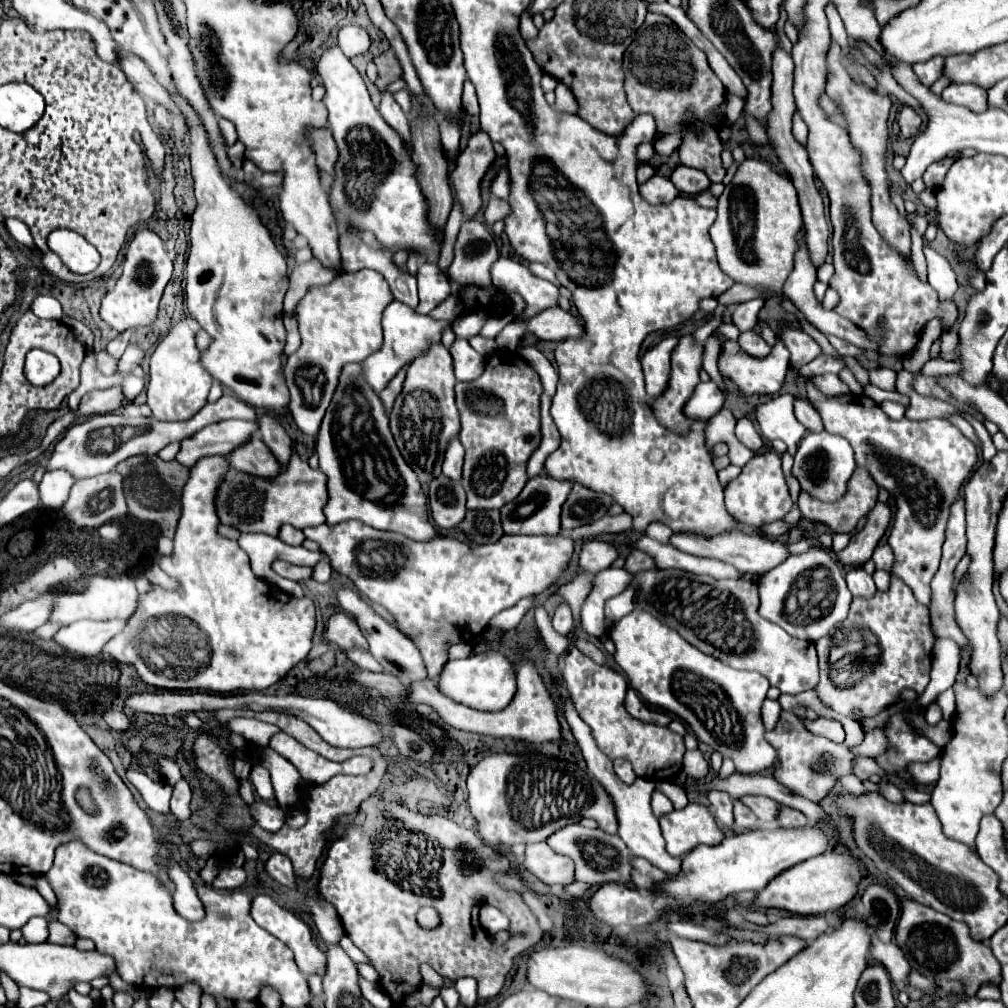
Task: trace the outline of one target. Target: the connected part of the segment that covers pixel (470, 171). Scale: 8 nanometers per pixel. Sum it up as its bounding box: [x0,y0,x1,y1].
[451,130,495,216]

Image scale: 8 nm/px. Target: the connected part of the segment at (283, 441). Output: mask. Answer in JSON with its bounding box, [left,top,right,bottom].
[259,416,291,466]

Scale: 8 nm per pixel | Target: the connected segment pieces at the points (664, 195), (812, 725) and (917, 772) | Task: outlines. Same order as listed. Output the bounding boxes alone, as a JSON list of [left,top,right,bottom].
[[639,174,681,204],[803,718,845,742],[911,756,941,784]]

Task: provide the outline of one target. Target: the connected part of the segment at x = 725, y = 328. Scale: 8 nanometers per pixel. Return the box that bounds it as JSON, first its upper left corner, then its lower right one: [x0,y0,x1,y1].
[717,306,741,340]

